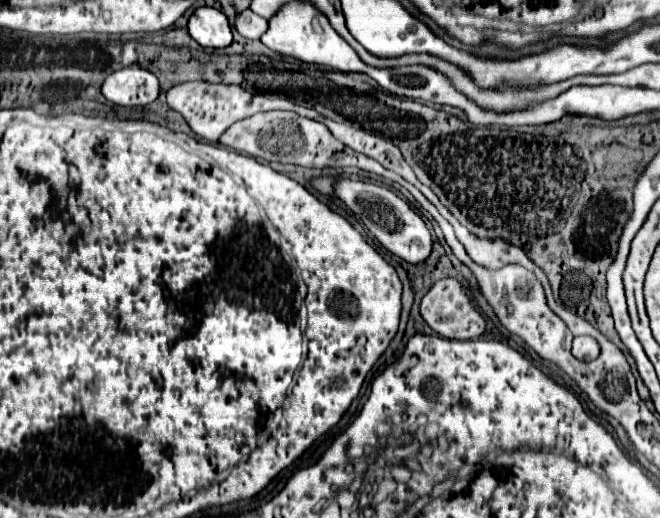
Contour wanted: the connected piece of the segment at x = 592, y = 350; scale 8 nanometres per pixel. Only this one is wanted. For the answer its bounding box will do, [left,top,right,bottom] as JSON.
[572,336,600,360]

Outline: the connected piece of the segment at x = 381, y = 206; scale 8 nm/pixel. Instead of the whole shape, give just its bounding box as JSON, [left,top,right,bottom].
[334,178,432,264]

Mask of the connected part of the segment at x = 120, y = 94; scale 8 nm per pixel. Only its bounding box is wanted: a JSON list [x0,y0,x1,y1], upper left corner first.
[102,66,160,106]

